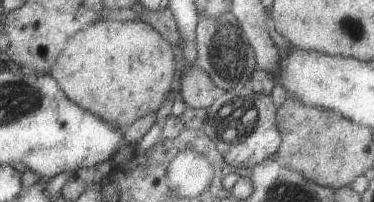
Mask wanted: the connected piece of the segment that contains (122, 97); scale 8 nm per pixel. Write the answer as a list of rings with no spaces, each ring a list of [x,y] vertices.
[[[103,18],[75,34],[51,75],[79,106],[104,118],[113,128],[126,130],[163,106],[177,76],[179,57],[178,49],[151,24]]]

